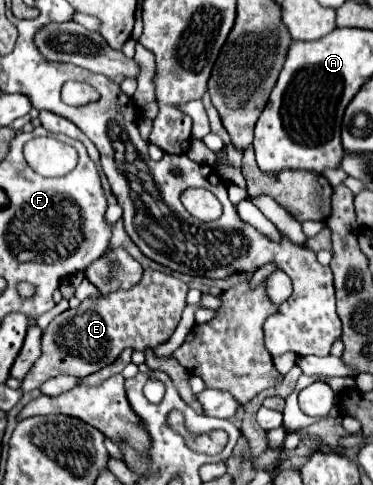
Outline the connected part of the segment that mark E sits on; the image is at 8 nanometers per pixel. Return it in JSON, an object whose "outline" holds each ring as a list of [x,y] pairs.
{"outline":[[[146,269],[142,281],[128,291],[114,291],[98,299],[86,299],[76,309],[68,309],[44,329],[42,357],[22,381],[20,393],[40,387],[56,375],[86,377],[116,361],[124,347],[140,349],[166,343],[186,307],[188,285],[170,273]]]}

